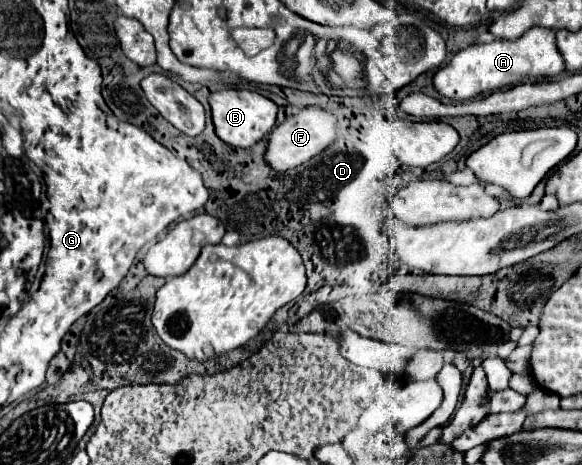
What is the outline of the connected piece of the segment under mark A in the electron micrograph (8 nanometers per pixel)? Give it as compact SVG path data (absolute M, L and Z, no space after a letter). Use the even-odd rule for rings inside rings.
M535 26L517 40L493 40L487 44L473 44L453 56L453 60L439 68L433 76L435 90L449 100L469 100L483 92L497 92L519 82L537 82L555 78L565 70L565 60L557 52L555 30Z

